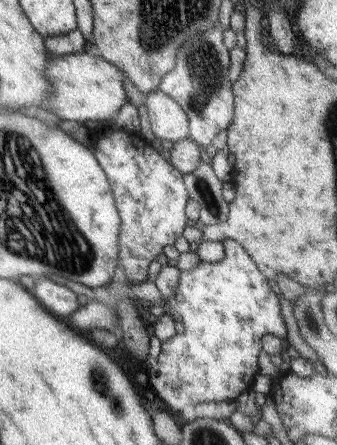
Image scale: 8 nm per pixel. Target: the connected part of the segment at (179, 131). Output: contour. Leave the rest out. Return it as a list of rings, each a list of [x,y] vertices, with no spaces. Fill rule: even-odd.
[[[162,91],[146,94],[146,106],[153,133],[173,143],[189,138],[189,118],[184,109]]]

